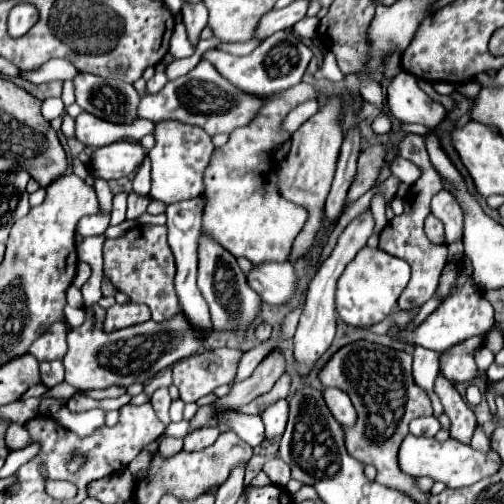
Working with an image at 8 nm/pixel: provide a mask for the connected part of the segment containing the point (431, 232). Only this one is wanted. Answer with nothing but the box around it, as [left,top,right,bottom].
[425,215,445,243]

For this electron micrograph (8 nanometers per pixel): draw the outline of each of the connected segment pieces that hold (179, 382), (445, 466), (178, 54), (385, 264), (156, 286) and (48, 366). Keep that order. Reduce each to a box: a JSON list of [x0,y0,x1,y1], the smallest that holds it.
[[173,349,239,403],[399,435,503,489],[169,23,193,59],[335,245,411,327],[103,225,179,321],[41,361,65,387]]

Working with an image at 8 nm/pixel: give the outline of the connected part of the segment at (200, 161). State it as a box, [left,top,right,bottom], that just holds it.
[149,121,213,205]

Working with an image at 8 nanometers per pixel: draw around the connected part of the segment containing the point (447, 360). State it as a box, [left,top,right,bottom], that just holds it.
[441,337,483,383]

